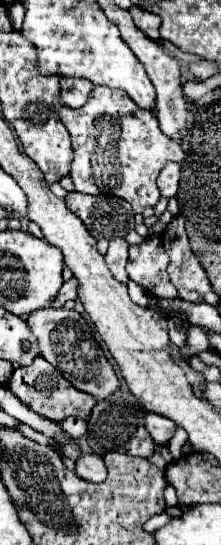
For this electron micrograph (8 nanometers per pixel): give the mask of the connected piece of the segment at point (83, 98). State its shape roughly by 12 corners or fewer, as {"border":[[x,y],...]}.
{"border":[[64,78],[62,102],[80,108],[94,84],[84,78]]}

